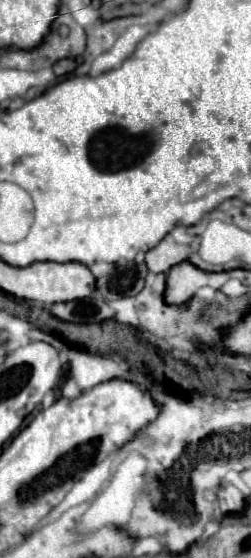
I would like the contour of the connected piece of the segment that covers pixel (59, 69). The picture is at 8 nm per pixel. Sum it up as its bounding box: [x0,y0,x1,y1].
[53,59,77,77]

